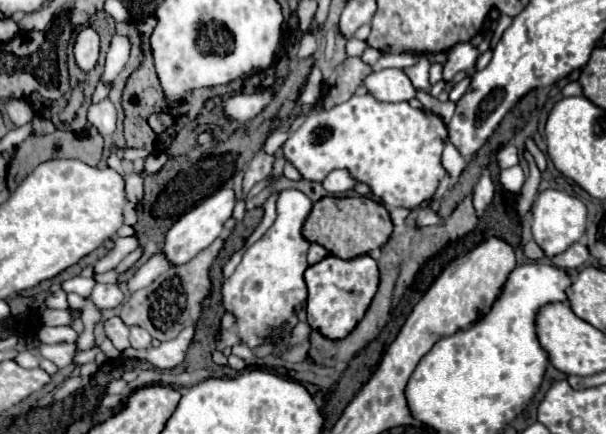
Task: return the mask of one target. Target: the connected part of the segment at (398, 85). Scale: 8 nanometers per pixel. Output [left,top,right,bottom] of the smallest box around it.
[365,69,417,101]

